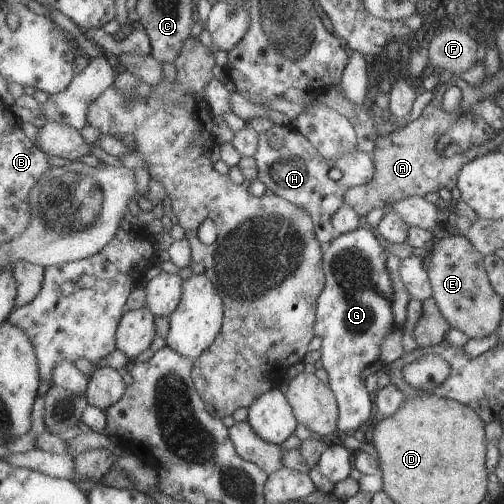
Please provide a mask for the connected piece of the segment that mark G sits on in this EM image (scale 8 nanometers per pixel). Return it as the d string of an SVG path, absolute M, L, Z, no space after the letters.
M361 225L355 230L339 234L329 242L329 247L322 254L324 286L316 300L314 314L314 336L321 338L320 360L322 368L328 374L329 388L333 393L338 408L337 435L352 434L356 428L369 418L372 401L363 385L361 372L379 360L379 348L385 334L393 327L391 278L385 266L386 250L379 244L371 228Z

